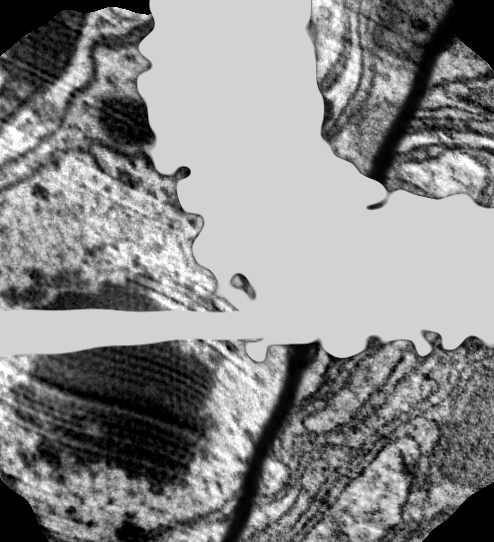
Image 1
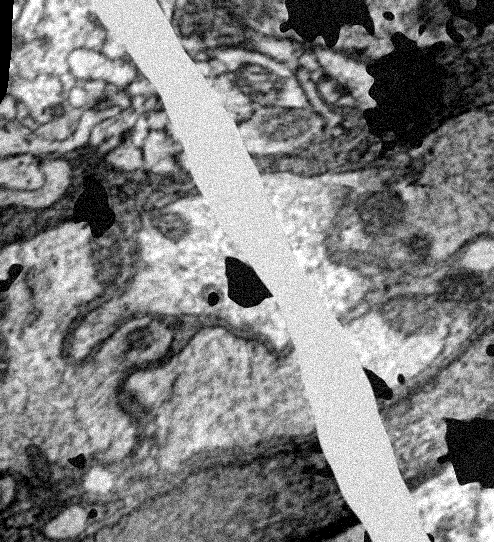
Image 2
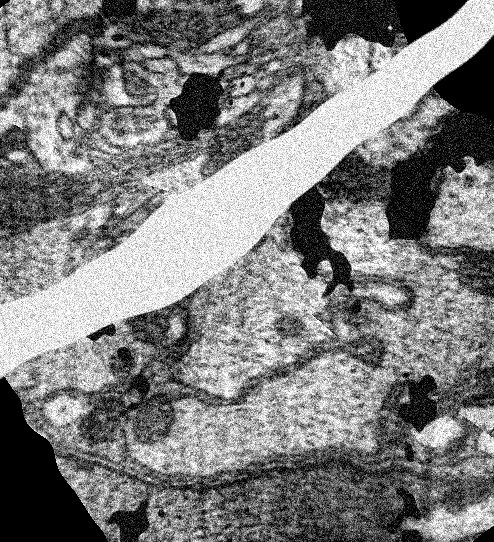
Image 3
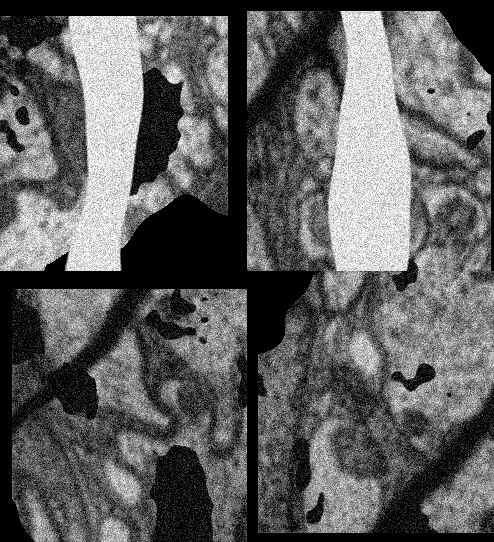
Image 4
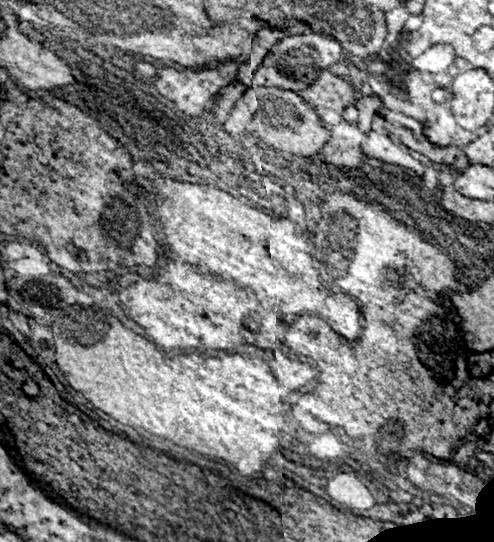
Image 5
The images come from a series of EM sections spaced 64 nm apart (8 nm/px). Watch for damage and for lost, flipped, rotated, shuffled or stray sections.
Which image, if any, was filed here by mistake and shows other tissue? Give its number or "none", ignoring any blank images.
1

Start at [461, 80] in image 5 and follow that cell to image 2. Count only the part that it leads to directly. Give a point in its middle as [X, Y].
[43, 93]

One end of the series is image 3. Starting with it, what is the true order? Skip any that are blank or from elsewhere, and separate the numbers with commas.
3, 4, 2, 5

